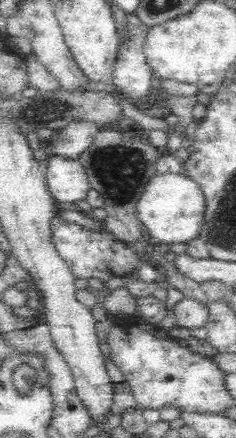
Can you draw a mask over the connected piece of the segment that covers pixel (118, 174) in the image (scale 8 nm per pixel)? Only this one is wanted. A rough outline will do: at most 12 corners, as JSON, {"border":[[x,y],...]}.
{"border":[[103,128],[78,156],[104,197],[103,227],[141,241],[140,196],[157,173],[140,131]]}

